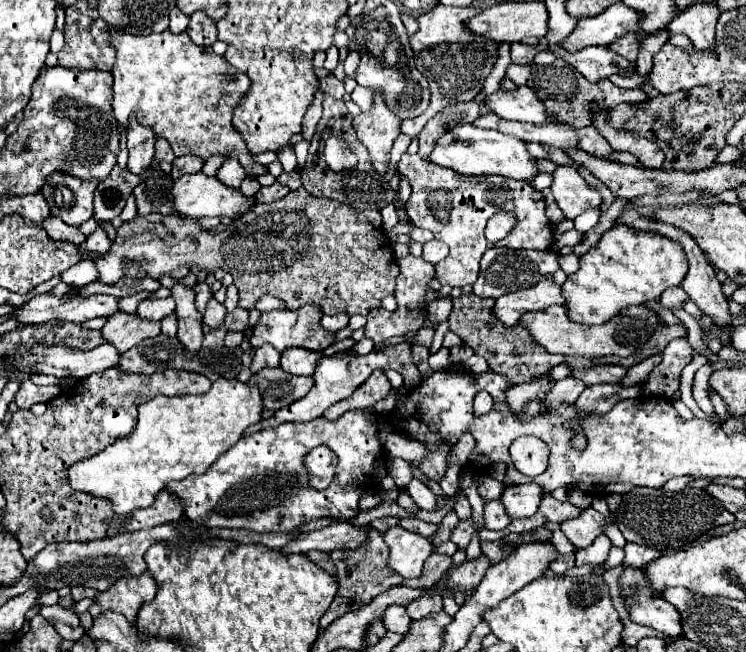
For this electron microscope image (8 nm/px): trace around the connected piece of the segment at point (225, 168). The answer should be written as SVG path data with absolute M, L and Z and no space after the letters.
M228 158L228 160L220 166L220 170L216 172L216 178L218 178L220 182L224 182L226 186L232 186L234 190L238 190L240 184L242 184L242 180L246 178L246 172L244 172L244 168L240 166L240 162Z

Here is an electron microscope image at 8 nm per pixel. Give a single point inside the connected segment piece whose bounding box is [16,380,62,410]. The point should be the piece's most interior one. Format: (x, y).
(29, 393)

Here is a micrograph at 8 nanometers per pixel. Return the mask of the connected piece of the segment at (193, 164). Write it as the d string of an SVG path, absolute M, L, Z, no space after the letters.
M180 156L180 158L174 160L174 166L172 166L170 176L172 178L180 178L184 174L196 174L196 172L200 172L202 164L204 162L200 158L196 158L196 156Z

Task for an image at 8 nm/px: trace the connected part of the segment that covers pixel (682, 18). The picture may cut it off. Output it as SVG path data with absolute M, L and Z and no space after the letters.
M698 2L692 6L686 6L678 18L668 26L670 32L682 32L686 34L696 50L712 50L714 44L714 24L720 10L716 4L710 2Z

